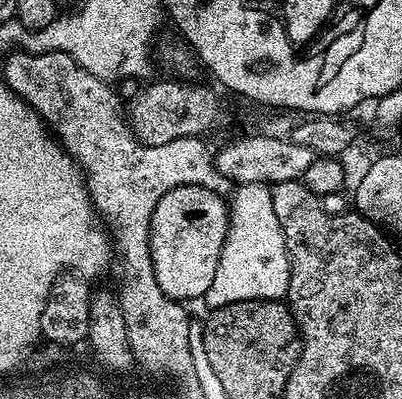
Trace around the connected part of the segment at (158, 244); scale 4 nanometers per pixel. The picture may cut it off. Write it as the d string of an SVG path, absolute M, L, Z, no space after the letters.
M178 186L157 200L149 240L153 272L157 272L157 284L161 284L165 296L187 304L190 298L202 299L207 295L225 244L228 217L229 206L224 195L215 194L204 186Z

